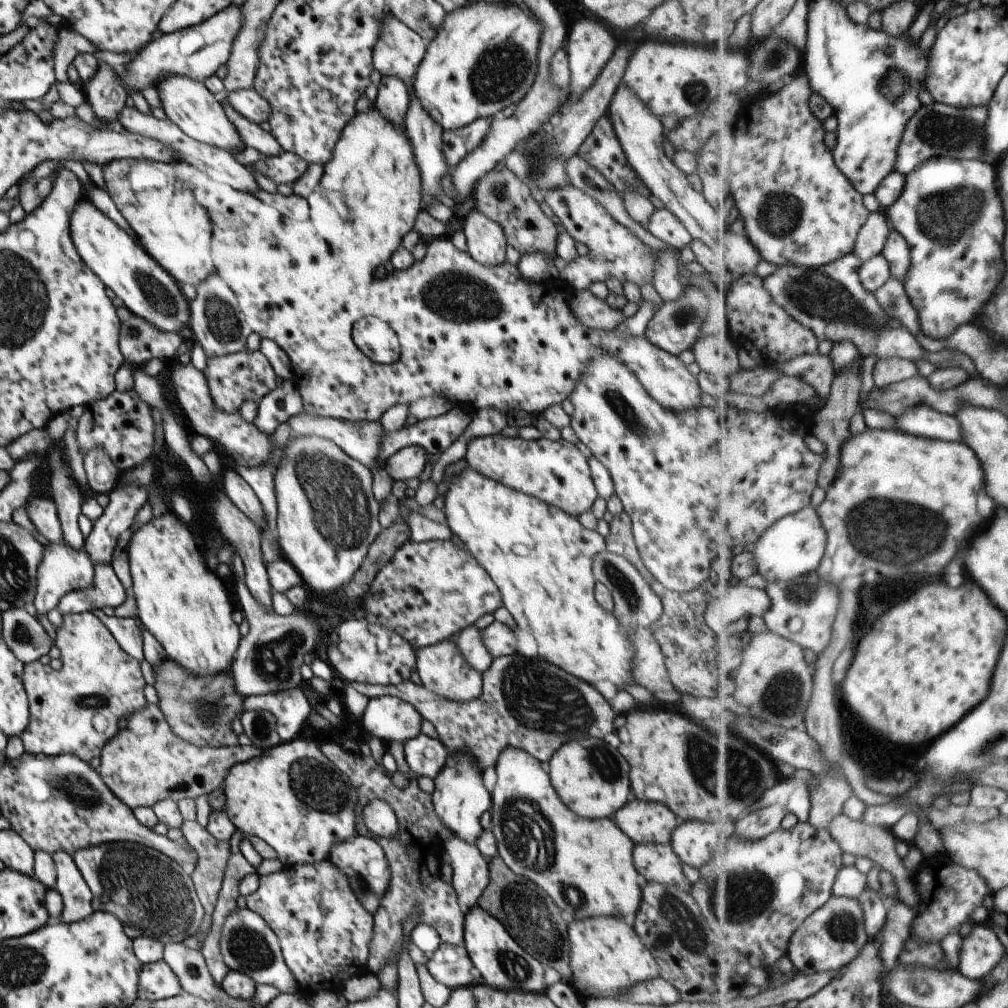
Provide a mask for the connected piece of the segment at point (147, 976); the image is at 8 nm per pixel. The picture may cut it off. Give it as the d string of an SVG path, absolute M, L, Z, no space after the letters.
M164 959L140 967L137 998L154 1002L175 997L182 991L178 977Z

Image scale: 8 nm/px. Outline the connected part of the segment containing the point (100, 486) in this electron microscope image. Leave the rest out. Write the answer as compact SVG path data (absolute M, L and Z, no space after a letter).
M92 449L84 455L82 464L86 478L94 496L107 495L122 476L117 466L102 449Z

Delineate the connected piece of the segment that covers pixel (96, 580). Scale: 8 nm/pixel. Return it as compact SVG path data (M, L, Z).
M94 563L93 585L67 592L58 603L64 613L83 613L94 608L118 608L127 597L124 586L110 563Z

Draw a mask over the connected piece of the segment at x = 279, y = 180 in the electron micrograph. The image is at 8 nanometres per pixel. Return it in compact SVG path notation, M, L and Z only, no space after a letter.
M284 151L251 164L253 169L271 178L277 185L294 184L308 170L308 163L297 154Z

